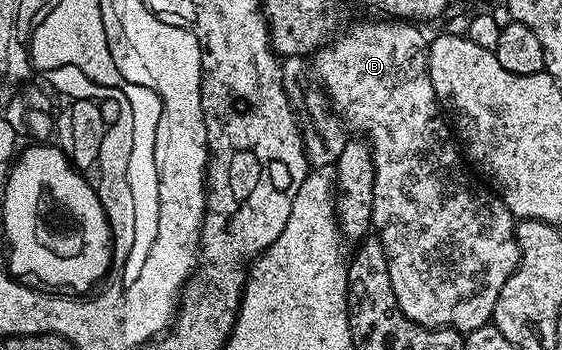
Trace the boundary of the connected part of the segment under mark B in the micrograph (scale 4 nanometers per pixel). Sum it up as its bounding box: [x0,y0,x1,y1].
[312,20,518,332]

